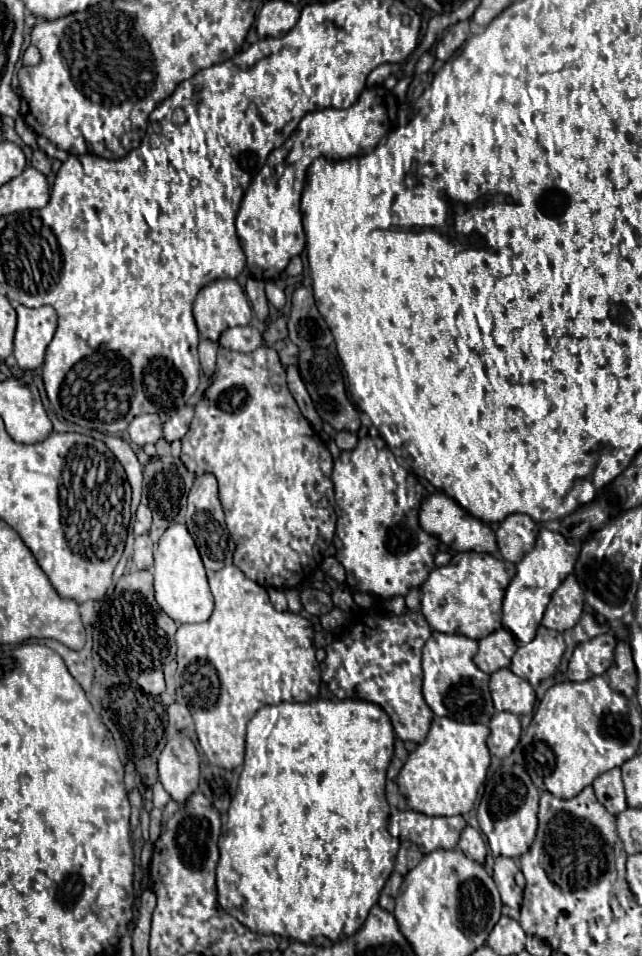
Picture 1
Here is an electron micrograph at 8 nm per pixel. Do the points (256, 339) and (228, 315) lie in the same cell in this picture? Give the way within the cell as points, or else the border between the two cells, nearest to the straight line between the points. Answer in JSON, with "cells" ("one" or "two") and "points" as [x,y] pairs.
{"cells":"two","points":[[218,342],[220,336],[227,329],[238,326],[250,325],[251,323],[253,323]]}

